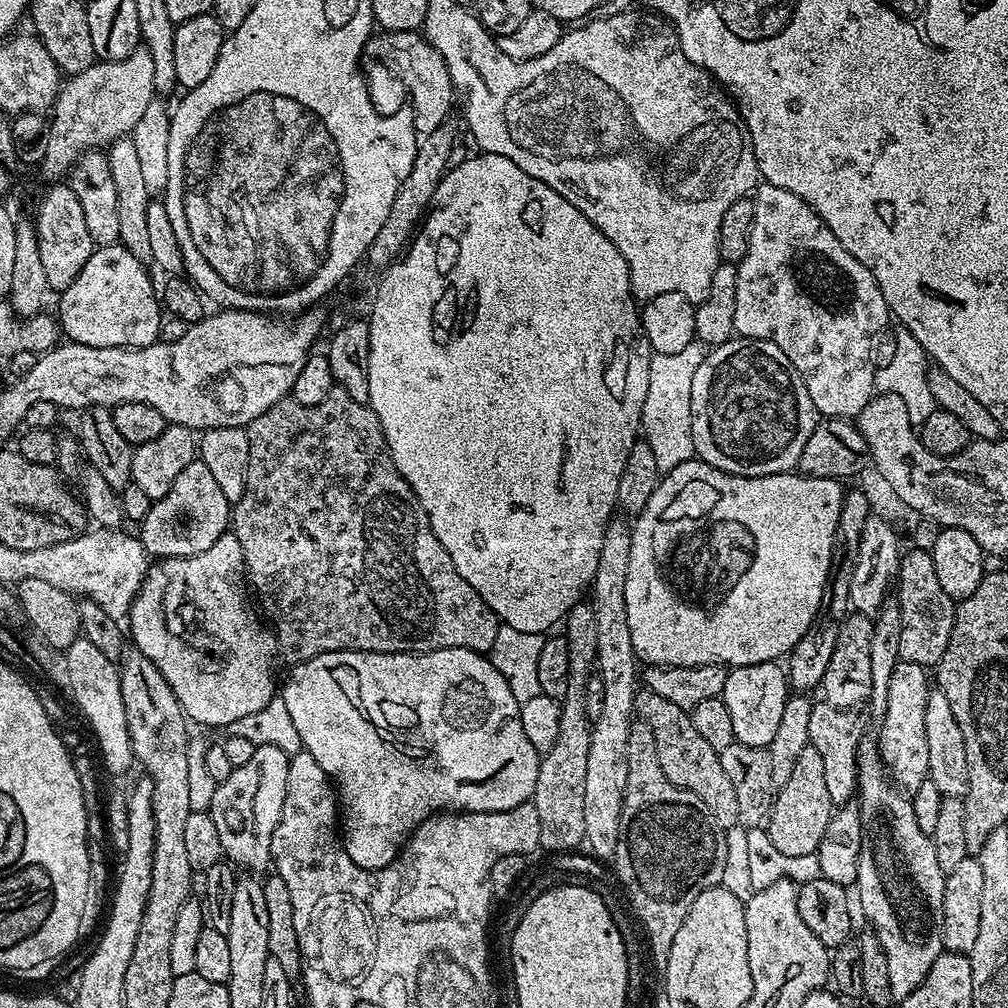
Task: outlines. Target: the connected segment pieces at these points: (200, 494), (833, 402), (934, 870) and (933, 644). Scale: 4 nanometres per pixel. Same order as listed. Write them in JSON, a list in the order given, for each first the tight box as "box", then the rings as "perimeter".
[{"box":[138,459,230,557],"perimeter":[[[194,459],[162,498],[153,500],[144,520],[139,521],[138,538],[144,543],[149,557],[193,556],[210,550],[223,532],[230,528],[230,505],[206,462]]]},{"box":[734,182,890,418],"perimeter":[[[767,182],[754,189],[754,218],[746,254],[736,265],[738,299],[734,301],[736,336],[750,340],[774,342],[798,370],[814,402],[817,413],[824,418],[856,418],[876,392],[876,370],[870,362],[872,340],[889,327],[890,313],[878,282],[838,238],[822,222],[820,215],[798,194],[782,190]]]},{"box":[855,738,946,1001],"perimeter":[[[865,738],[860,742],[858,754],[858,807],[860,810],[860,857],[856,871],[855,891],[860,891],[860,908],[866,919],[872,923],[876,931],[875,943],[886,954],[886,966],[890,969],[890,986],[893,1001],[906,998],[930,974],[930,966],[945,951],[942,938],[944,925],[944,878],[946,873],[938,866],[938,858],[934,850],[932,837],[927,836],[918,826],[918,818],[914,814],[914,806],[907,791],[901,790],[894,783],[880,759],[880,750],[875,739]]]},{"box":[898,547,957,669],"perimeter":[[[909,547],[900,557],[898,577],[898,599],[902,610],[902,639],[898,650],[900,659],[931,669],[946,654],[950,642],[950,630],[954,630],[957,601],[942,590],[938,573],[934,571],[934,558],[931,552],[921,548]]]}]

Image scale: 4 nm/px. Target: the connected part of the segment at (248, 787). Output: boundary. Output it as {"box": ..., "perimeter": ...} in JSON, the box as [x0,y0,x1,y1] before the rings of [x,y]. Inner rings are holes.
{"box":[210,744,290,874],"perimeter":[[[257,744],[250,762],[232,770],[230,778],[219,781],[214,790],[210,815],[214,818],[214,826],[218,829],[218,838],[222,838],[224,856],[237,869],[247,870],[252,874],[260,874],[264,867],[273,863],[272,839],[278,826],[278,818],[282,818],[282,806],[286,802],[286,774],[290,757],[278,746]]]}

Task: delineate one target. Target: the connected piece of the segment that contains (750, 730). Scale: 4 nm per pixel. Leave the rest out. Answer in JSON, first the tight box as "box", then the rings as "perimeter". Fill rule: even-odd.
{"box":[723,660,790,748],"perimeter":[[[767,660],[761,664],[741,664],[729,671],[723,700],[734,725],[736,743],[767,748],[782,718],[782,710],[790,695],[788,673],[779,663]]]}

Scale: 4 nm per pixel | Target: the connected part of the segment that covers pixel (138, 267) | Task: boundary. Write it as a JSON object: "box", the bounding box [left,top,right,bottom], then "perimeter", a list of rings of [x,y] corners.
{"box":[58,243,162,348],"perimeter":[[[121,243],[97,247],[90,262],[82,266],[82,274],[78,274],[74,282],[70,282],[67,290],[59,293],[58,323],[63,335],[71,343],[99,348],[145,348],[157,343],[160,340],[162,323],[162,300],[158,295],[157,285],[156,288],[152,285],[152,280],[144,268],[147,268],[145,261],[130,254],[130,250],[126,250]]]}

